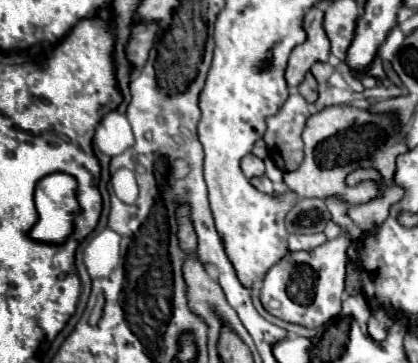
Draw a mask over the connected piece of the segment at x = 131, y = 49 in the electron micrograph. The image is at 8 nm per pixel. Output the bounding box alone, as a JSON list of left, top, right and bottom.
[125,24,157,72]

